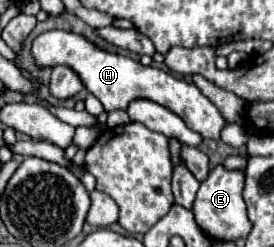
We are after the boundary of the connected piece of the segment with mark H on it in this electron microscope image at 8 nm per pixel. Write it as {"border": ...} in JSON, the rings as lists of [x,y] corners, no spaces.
{"border":[[[47,31],[39,35],[33,41],[33,57],[41,67],[53,67],[53,65],[69,65],[83,81],[89,93],[93,93],[105,107],[105,111],[115,109],[127,109],[127,105],[137,99],[151,99],[173,113],[177,113],[185,125],[193,131],[197,131],[203,139],[221,139],[221,129],[227,125],[225,117],[219,113],[219,109],[193,85],[185,79],[173,77],[171,73],[165,73],[157,67],[145,67],[139,61],[131,57],[121,57],[117,53],[109,53],[99,49],[95,43],[85,39],[79,33],[73,31]]]}

